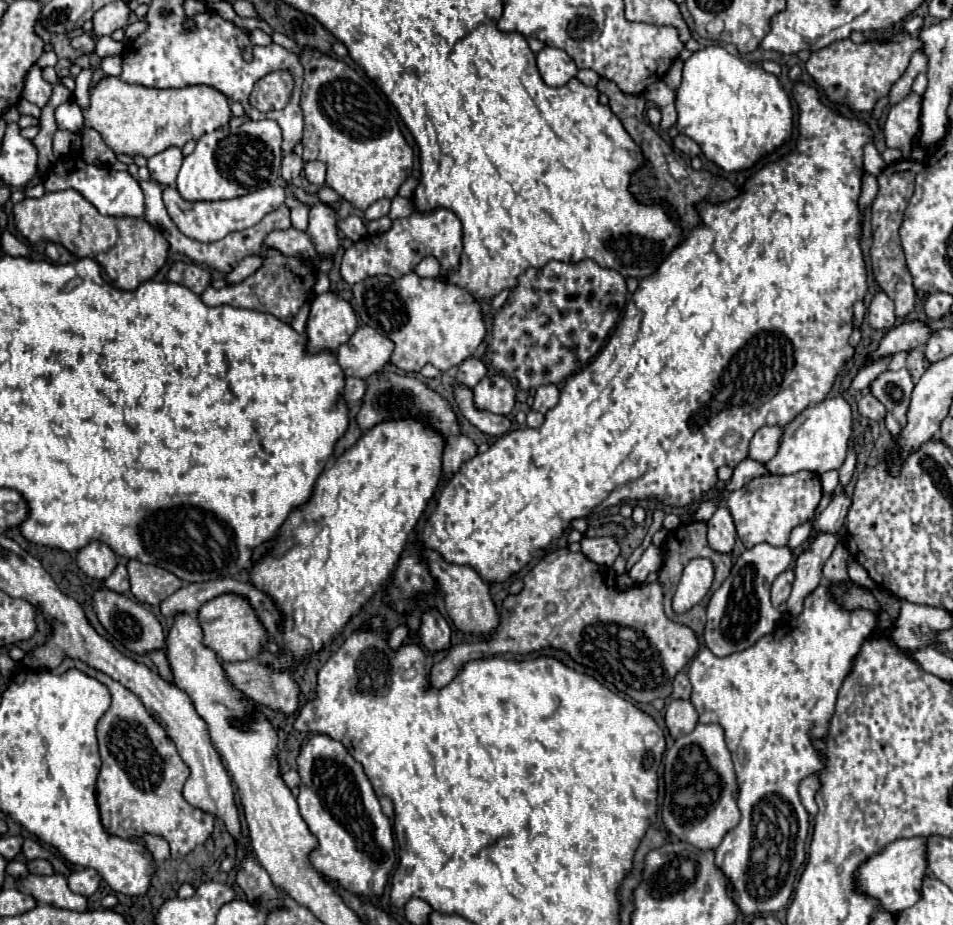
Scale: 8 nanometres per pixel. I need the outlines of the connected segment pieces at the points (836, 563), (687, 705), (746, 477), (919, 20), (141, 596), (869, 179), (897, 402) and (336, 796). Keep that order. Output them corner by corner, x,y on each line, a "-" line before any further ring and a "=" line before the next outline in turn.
839,539
839,545
835,547
833,555
827,559
825,567
823,567
823,577
827,579
827,583
837,585
837,583
845,583
847,577
847,561
851,561
851,555
843,543
843,539
=
689,699
669,701
667,713
665,713
665,723
667,723
671,737
687,735
689,731
693,731
697,721
699,721
699,715
697,715
697,711
=
745,459
741,461
737,467
735,467
735,473
729,481
729,485
725,489
729,491
735,491
735,489
741,489
745,483
753,481
755,477
761,477
761,475
767,475
769,471
765,471
765,465
763,463
757,463
755,459
=
917,15
909,17
909,19
903,23
903,31
905,31
905,33
909,33
909,35
913,35
913,37
917,37
917,35
919,35
921,27
923,27
923,17
917,17
=
137,559
127,561
127,571
131,579
131,593
137,601
163,603
183,585
183,581
173,573
155,565
143,565
=
865,175
863,177
863,191
861,191
861,197
859,197
861,213
873,203
875,195
877,195
877,179
875,179
875,175
=
907,369
899,371
885,371
871,383
871,393
885,405
887,417
885,425
887,431
897,439
899,431
905,427
907,411
909,411
909,399
913,393
913,379
=
313,735
297,757
299,765
299,811
309,831
319,839
319,847
311,853
313,867
337,881
339,887
367,899
379,901
397,863
391,821
383,815
379,799
349,751
327,735

